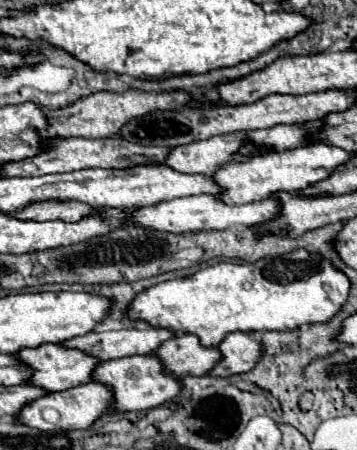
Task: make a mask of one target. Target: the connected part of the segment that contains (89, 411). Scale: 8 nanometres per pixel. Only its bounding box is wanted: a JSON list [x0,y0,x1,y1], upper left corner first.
[16,382,112,432]

